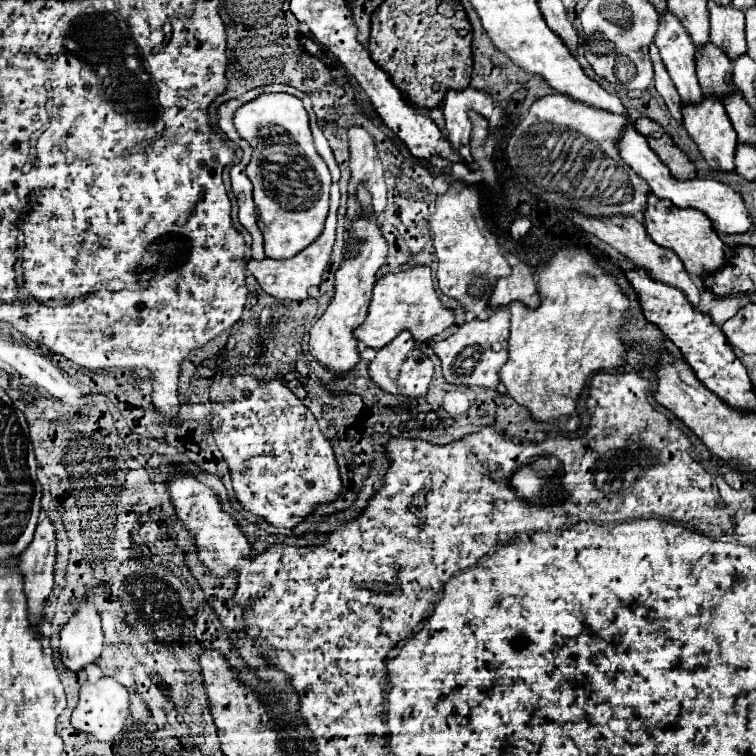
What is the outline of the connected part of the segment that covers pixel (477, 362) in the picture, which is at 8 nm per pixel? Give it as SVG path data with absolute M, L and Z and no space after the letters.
M506 307L492 309L490 319L472 319L464 323L448 339L434 343L432 349L442 361L444 379L454 385L478 385L486 389L496 389L500 385L500 367L508 361L508 331L510 331L510 311Z

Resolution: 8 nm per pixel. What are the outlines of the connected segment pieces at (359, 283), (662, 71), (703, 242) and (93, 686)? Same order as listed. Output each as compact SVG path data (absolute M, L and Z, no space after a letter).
M360 183L356 189L356 199L360 203L362 215L350 221L350 227L346 229L350 241L346 243L346 257L340 263L336 271L336 293L326 307L324 315L314 323L310 329L310 353L328 369L334 373L342 375L350 371L358 361L358 339L354 337L354 327L360 325L366 315L368 315L368 305L370 305L370 295L376 283L376 273L384 265L386 255L388 255L388 245L386 239L380 231L378 221L374 219L372 213L372 201L370 201L370 191L366 183Z
M652 43L650 45L650 59L654 63L654 81L656 81L656 91L662 95L662 99L666 101L666 107L670 109L672 117L682 123L682 101L680 101L680 95L662 63L662 57L658 53L658 47Z
M648 195L648 211L644 213L644 227L648 235L654 239L654 243L662 247L670 247L682 259L690 275L706 277L710 273L720 271L720 267L726 265L728 261L724 251L726 247L724 241L712 229L708 217L696 209L678 209L668 199L658 199L654 195Z
M104 677L98 683L84 683L80 689L80 701L72 711L72 725L78 731L90 733L100 741L112 741L124 727L130 713L130 697L124 685L118 681Z

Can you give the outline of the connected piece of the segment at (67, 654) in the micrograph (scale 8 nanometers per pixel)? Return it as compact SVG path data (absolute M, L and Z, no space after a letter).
M84 603L60 631L60 661L70 671L82 671L102 651L100 615L92 603Z

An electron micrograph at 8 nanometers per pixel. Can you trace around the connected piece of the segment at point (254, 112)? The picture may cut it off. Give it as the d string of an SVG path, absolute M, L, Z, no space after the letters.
M262 93L256 99L240 105L234 111L234 127L242 139L248 143L256 143L252 161L246 167L246 175L254 185L254 203L258 209L258 227L264 235L266 257L270 259L290 259L308 247L324 227L324 219L328 215L328 189L330 189L330 171L324 159L316 153L310 127L308 113L302 101L288 93Z

